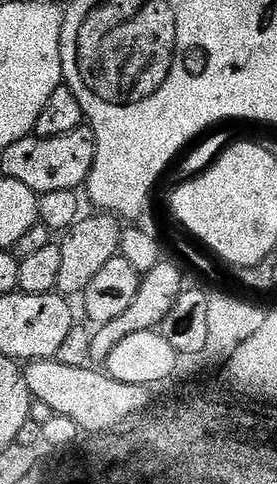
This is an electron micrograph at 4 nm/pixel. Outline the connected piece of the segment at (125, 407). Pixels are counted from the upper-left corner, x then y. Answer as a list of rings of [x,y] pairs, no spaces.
[[[36,360],[23,368],[23,377],[34,399],[45,402],[54,415],[67,417],[87,434],[108,433],[123,417],[146,411],[150,389],[141,384],[117,382],[106,371],[94,367],[65,366],[58,360]]]

